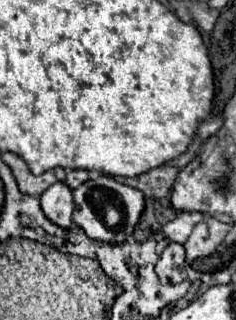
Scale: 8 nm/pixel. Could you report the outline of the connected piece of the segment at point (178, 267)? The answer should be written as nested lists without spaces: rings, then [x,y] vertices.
[[[169,243],[155,263],[155,273],[161,283],[177,285],[185,279],[185,249],[179,243]]]

